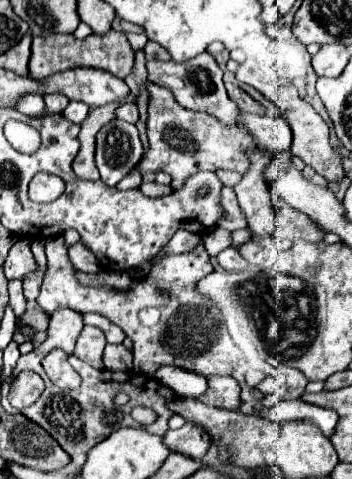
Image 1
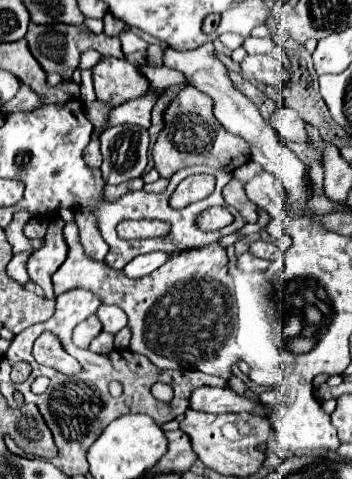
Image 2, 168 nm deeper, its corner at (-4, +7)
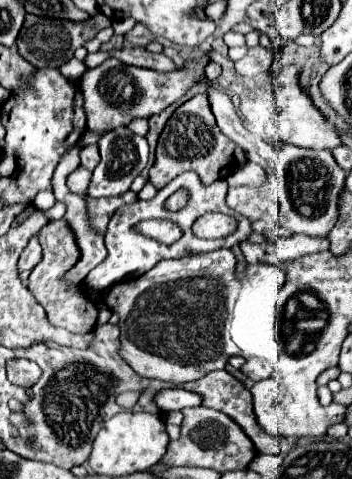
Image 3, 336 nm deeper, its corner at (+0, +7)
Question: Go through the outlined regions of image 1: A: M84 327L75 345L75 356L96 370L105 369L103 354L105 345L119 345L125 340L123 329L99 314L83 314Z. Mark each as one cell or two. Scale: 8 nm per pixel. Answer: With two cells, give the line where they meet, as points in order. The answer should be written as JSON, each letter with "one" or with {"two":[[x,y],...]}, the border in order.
{"A":{"two":[[84,325],[98,327],[107,342]]}}

